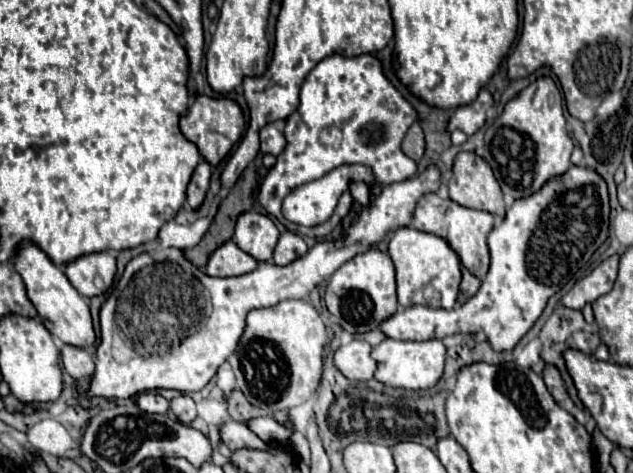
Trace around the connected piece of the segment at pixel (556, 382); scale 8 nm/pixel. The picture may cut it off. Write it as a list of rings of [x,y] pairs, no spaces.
[[[546,366],[542,376],[544,376],[544,382],[546,382],[546,386],[548,386],[548,392],[554,396],[556,404],[558,404],[560,408],[564,408],[566,412],[570,412],[582,426],[586,426],[586,416],[584,416],[584,412],[570,400],[568,392],[566,392],[566,386],[564,386],[564,382],[562,382],[562,378],[560,378],[560,372],[558,372],[554,366]]]

